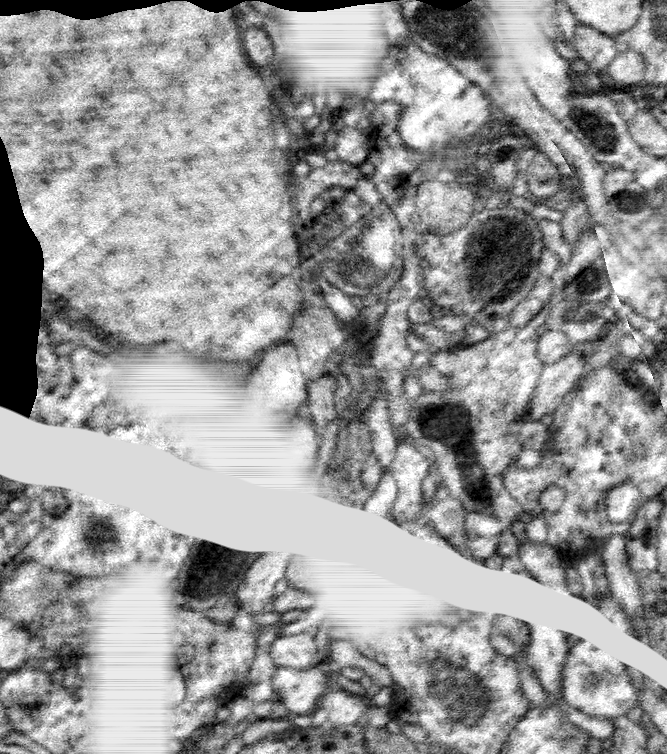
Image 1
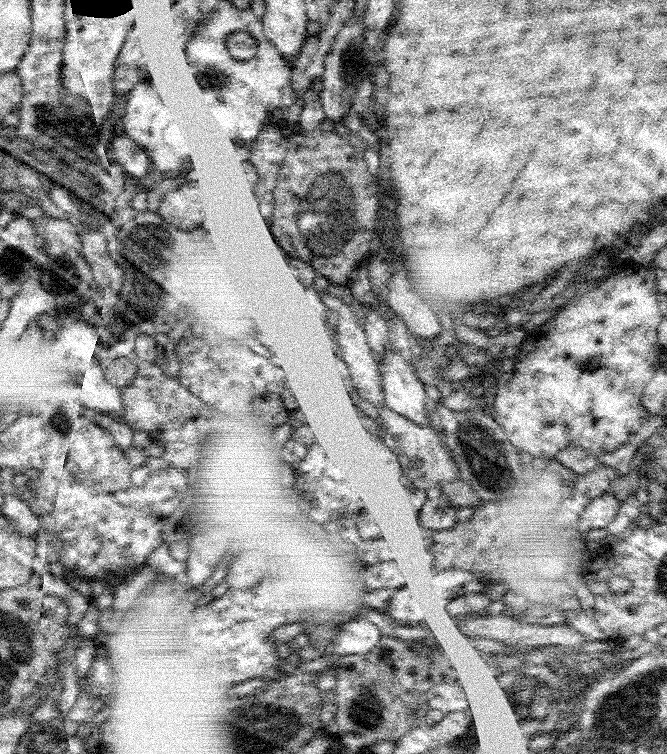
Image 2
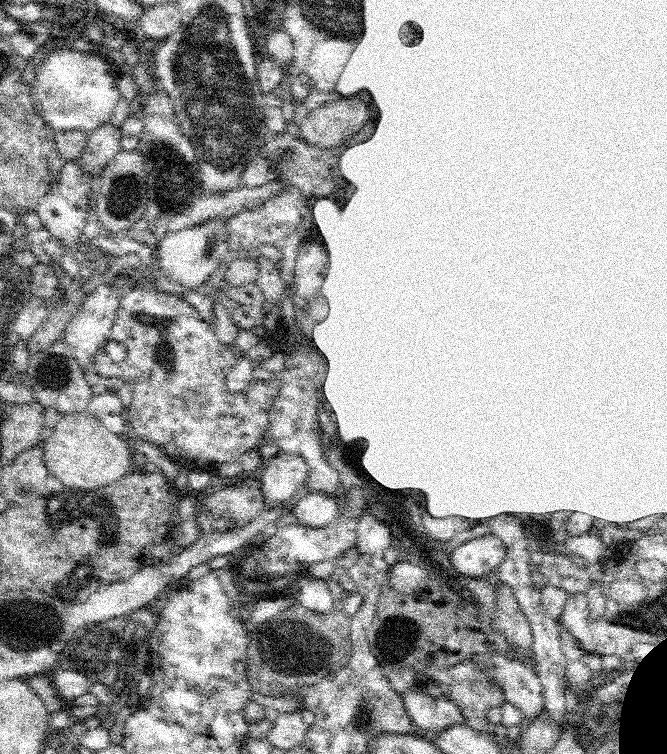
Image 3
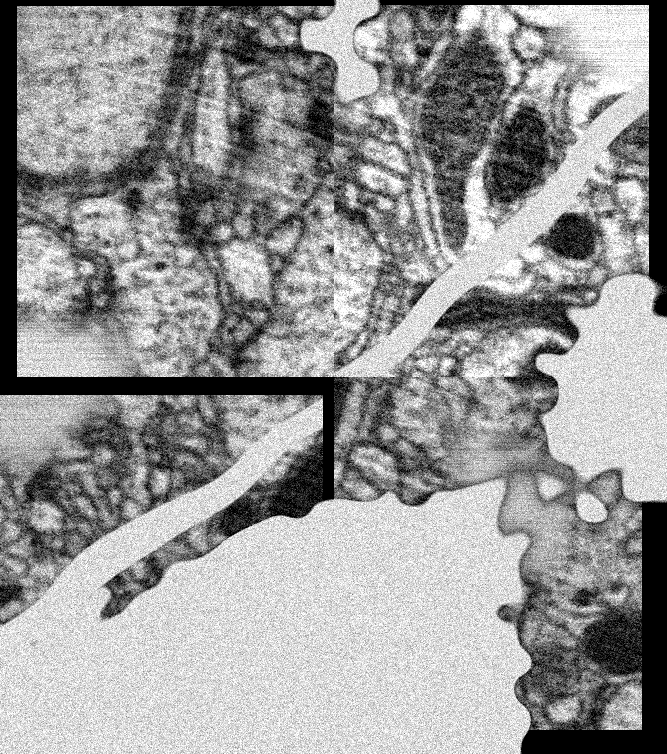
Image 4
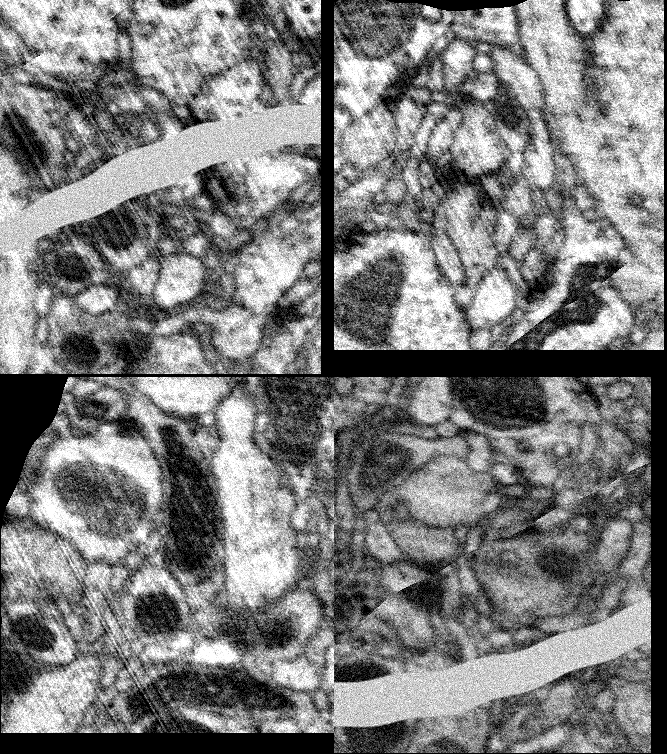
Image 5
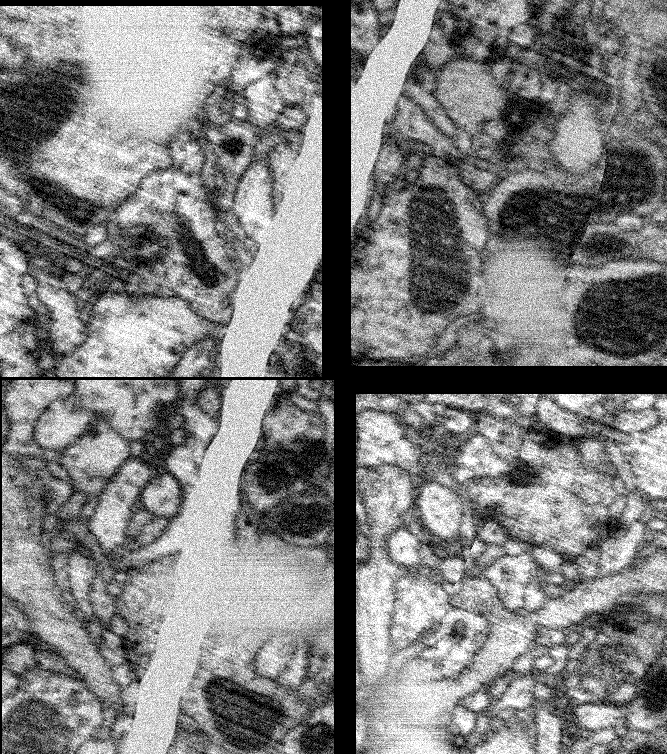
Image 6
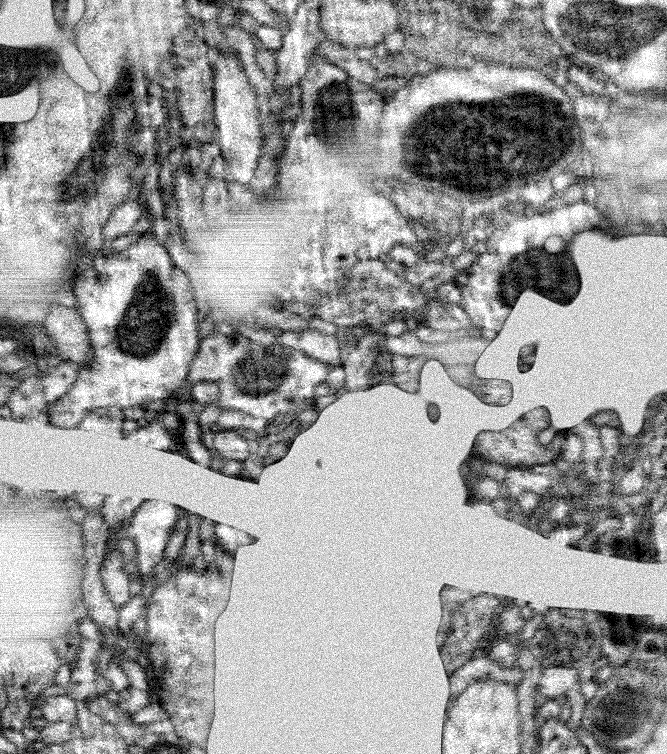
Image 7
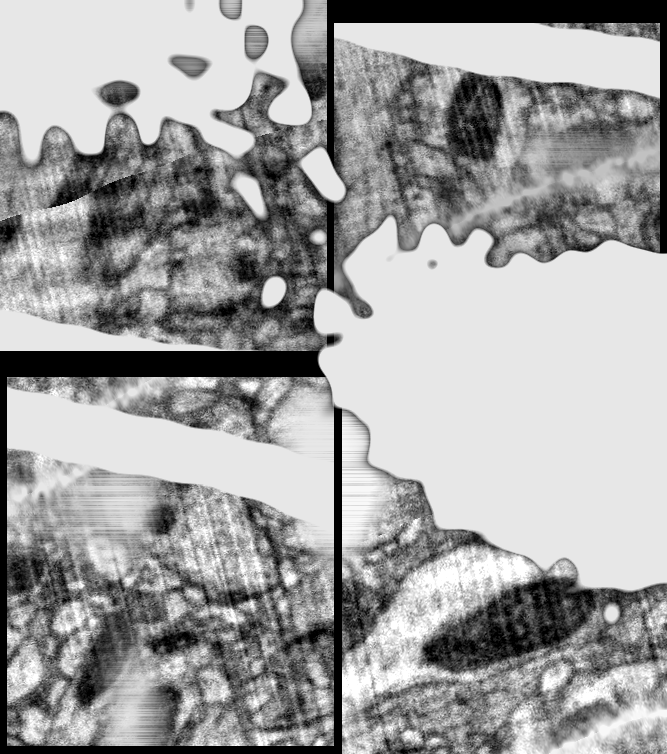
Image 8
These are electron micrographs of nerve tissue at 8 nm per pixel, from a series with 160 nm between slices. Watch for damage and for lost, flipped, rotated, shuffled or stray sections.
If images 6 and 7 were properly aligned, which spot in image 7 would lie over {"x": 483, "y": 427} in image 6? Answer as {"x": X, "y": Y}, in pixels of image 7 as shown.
{"x": 425, "y": 335}

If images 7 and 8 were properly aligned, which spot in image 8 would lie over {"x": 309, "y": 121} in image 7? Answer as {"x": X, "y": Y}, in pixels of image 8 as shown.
{"x": 307, "y": 194}

